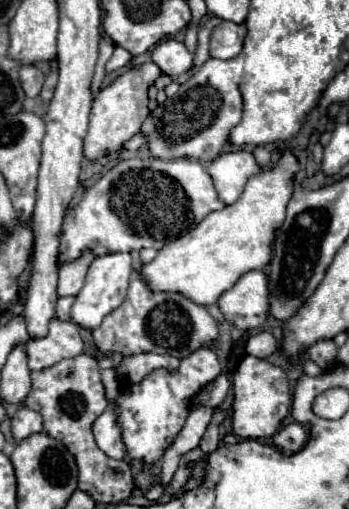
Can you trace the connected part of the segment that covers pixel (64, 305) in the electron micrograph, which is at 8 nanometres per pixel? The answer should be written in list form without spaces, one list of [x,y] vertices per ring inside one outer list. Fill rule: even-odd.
[[[63,296],[57,300],[57,318],[59,320],[71,320],[71,306],[73,306],[73,296]]]

